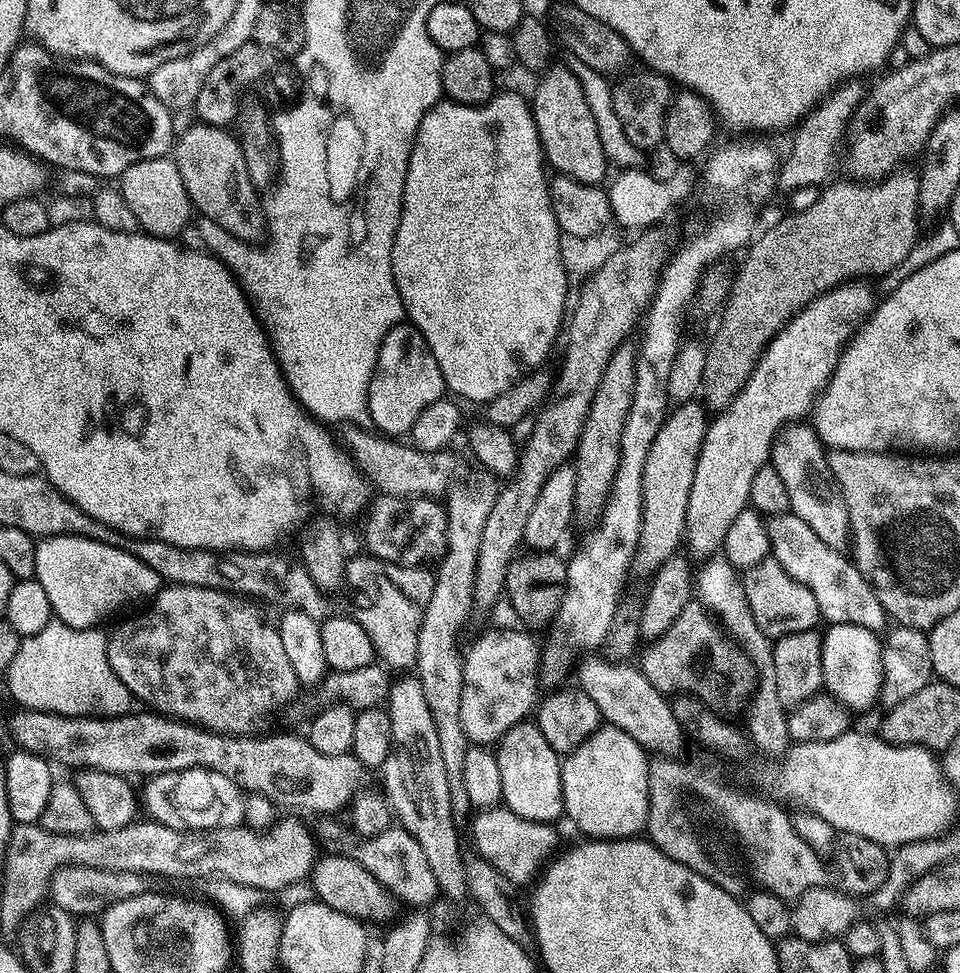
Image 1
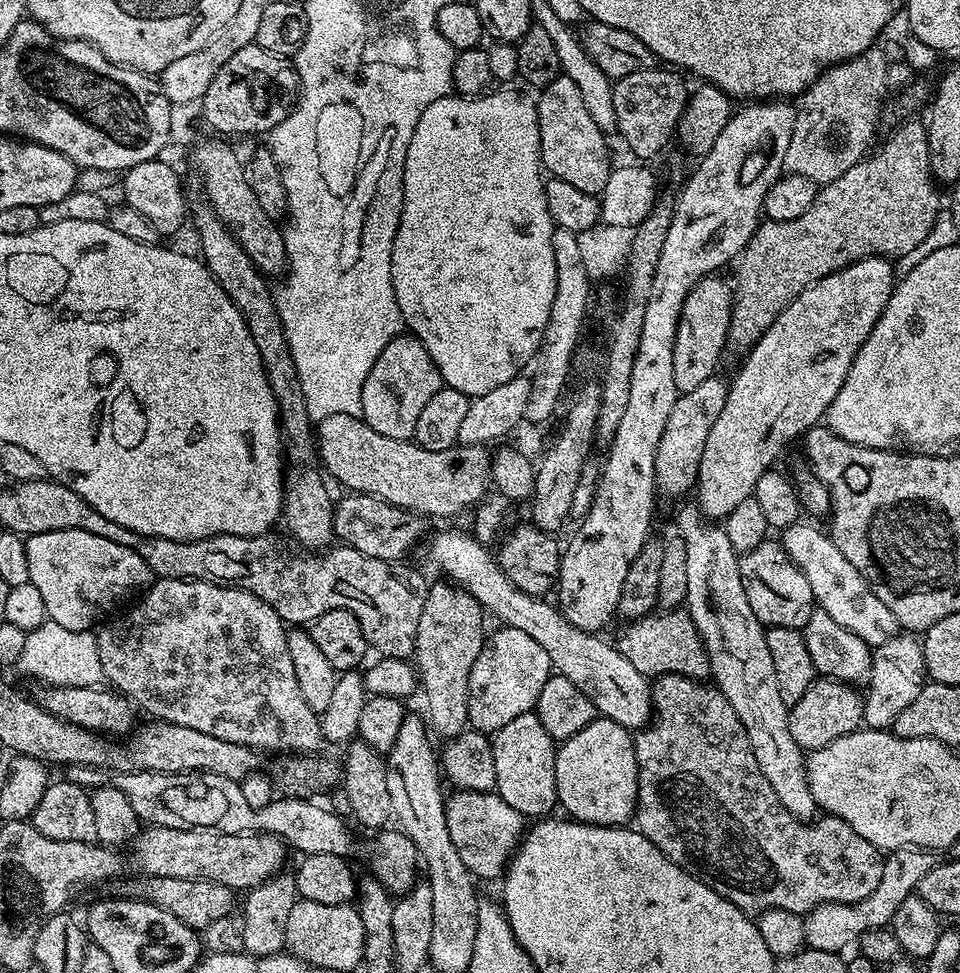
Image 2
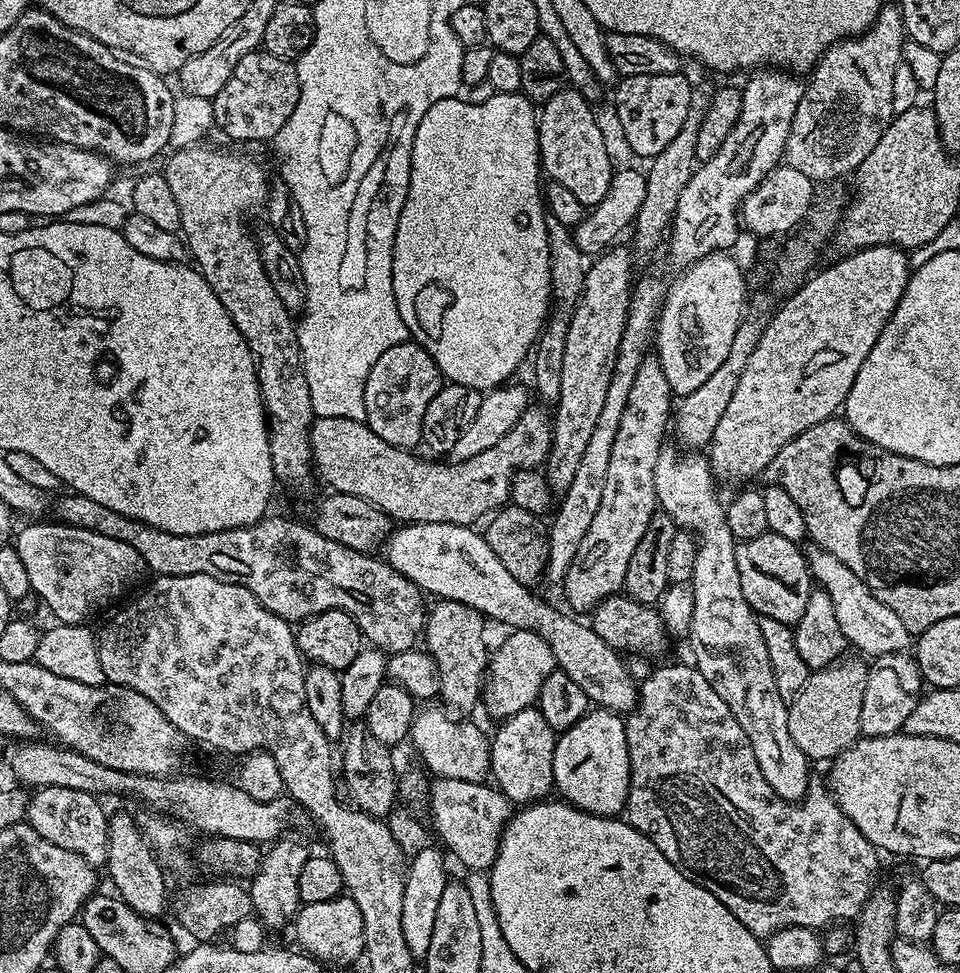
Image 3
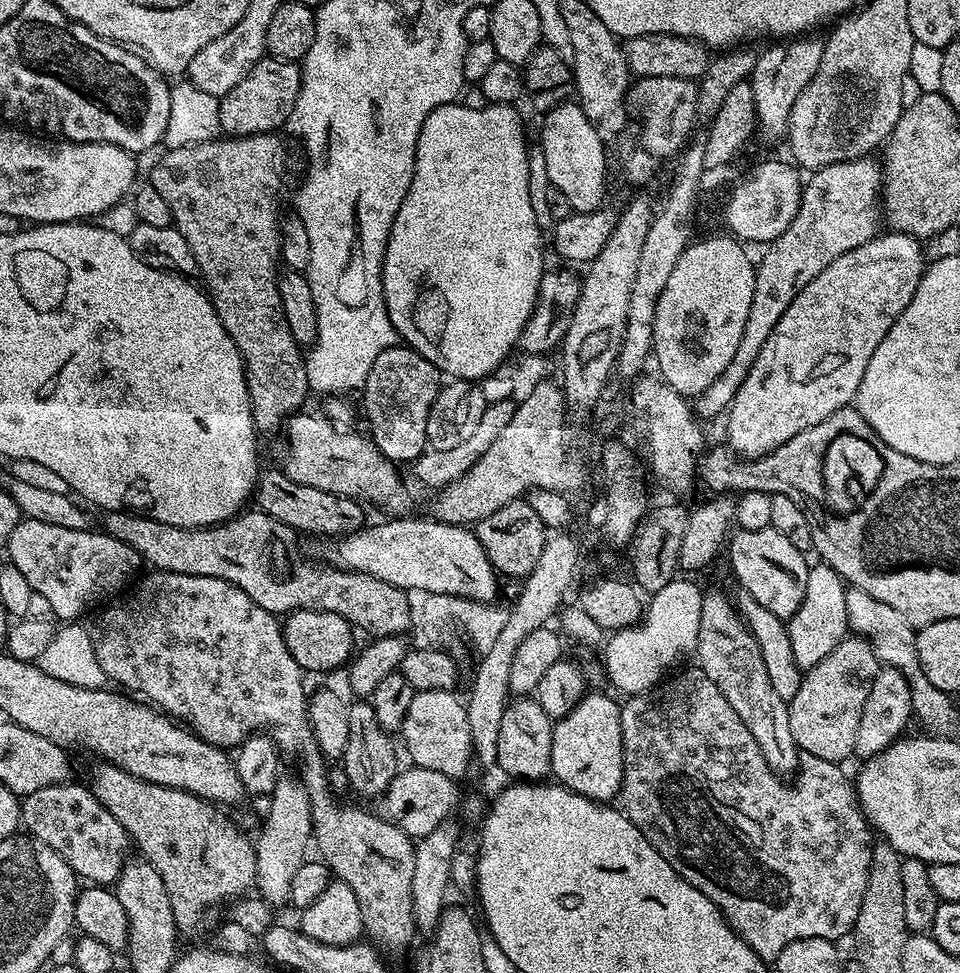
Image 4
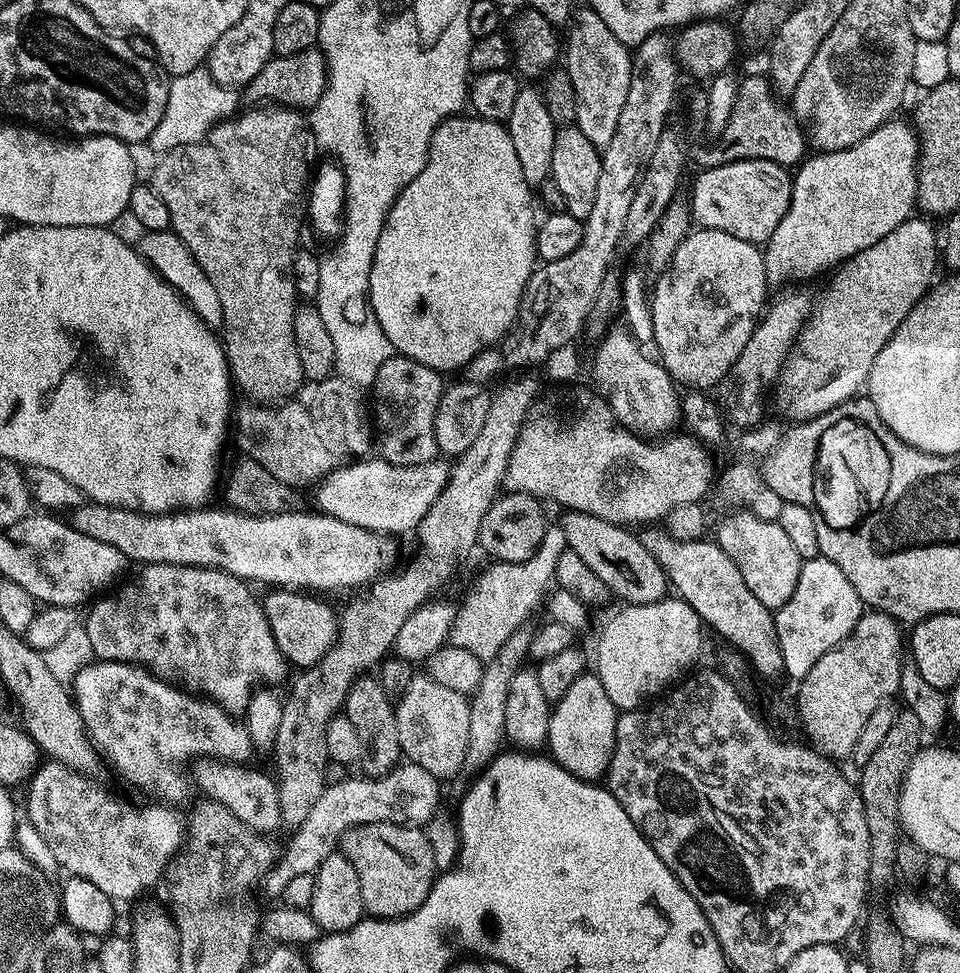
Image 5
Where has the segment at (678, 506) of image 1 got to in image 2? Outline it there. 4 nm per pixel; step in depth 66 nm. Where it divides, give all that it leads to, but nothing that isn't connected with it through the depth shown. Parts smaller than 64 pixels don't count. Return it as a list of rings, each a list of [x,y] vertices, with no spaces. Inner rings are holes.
[[[717,374],[706,378],[694,390],[681,392],[674,402],[674,410],[670,410],[670,418],[666,418],[666,430],[662,430],[662,442],[658,442],[658,454],[654,458],[654,474],[656,490],[661,497],[684,496],[696,487],[698,470],[702,462],[702,450],[706,450],[706,438],[718,414],[722,414],[722,406],[726,406],[728,397],[727,379]]]

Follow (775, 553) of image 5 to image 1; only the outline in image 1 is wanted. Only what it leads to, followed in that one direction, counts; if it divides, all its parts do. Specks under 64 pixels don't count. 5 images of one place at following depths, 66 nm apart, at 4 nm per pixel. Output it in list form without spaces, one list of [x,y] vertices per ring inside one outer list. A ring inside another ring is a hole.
[[[774,559],[758,562],[758,566],[747,569],[743,573],[746,602],[750,602],[750,614],[754,614],[754,622],[770,638],[779,638],[788,634],[798,634],[802,630],[816,628],[821,623],[822,617],[818,610],[818,601],[814,594],[802,586]]]

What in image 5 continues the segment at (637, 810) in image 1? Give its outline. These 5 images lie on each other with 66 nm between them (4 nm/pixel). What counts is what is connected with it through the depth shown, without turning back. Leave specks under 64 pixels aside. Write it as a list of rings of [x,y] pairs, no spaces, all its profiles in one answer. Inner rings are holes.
[[[585,674],[570,686],[570,690],[555,701],[548,717],[548,743],[551,759],[560,764],[572,776],[585,782],[596,782],[607,777],[614,754],[616,718],[618,709],[610,702],[610,694],[602,686],[600,677]]]

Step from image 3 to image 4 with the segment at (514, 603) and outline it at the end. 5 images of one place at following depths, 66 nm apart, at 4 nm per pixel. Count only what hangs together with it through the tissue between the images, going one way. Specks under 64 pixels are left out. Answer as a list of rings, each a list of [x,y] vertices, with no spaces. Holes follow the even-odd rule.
[[[392,518],[389,524],[376,524],[371,526],[365,526],[358,532],[353,532],[350,536],[345,536],[339,541],[340,544],[336,548],[336,560],[335,563],[339,567],[349,569],[354,572],[365,572],[370,574],[374,578],[382,578],[382,582],[390,582],[394,586],[398,586],[402,589],[413,588],[414,590],[422,590],[424,592],[433,592],[434,594],[448,594],[460,596],[463,599],[478,600],[483,602],[492,602],[496,598],[496,576],[498,577],[497,569],[492,567],[490,558],[486,554],[486,550],[478,542],[475,531],[469,530],[467,527],[459,524],[444,524],[442,521],[435,518],[427,518],[428,520],[400,520],[404,518]]]

